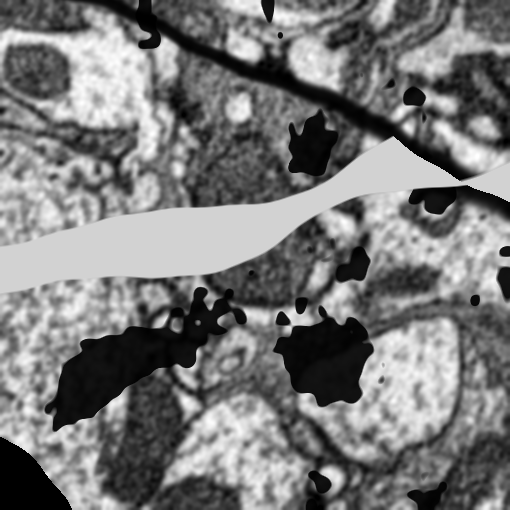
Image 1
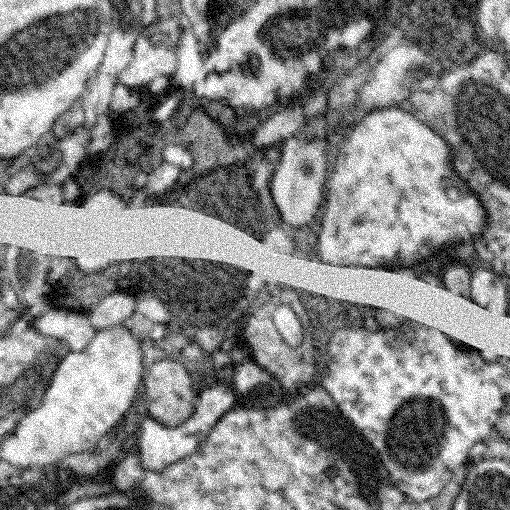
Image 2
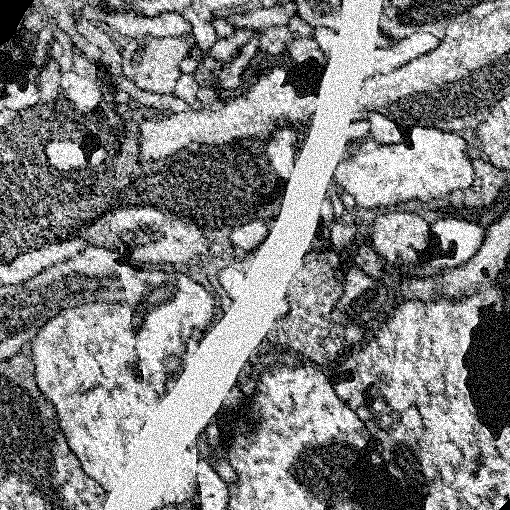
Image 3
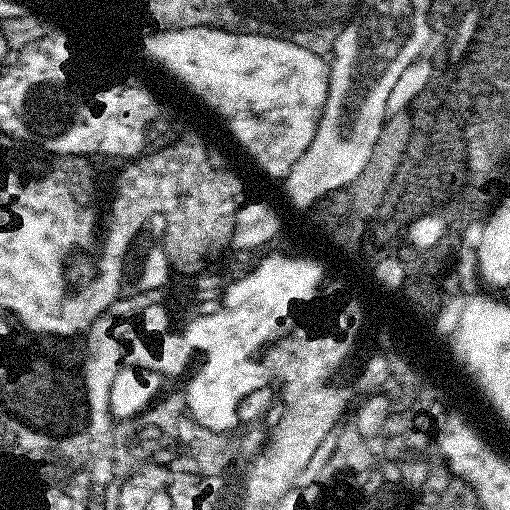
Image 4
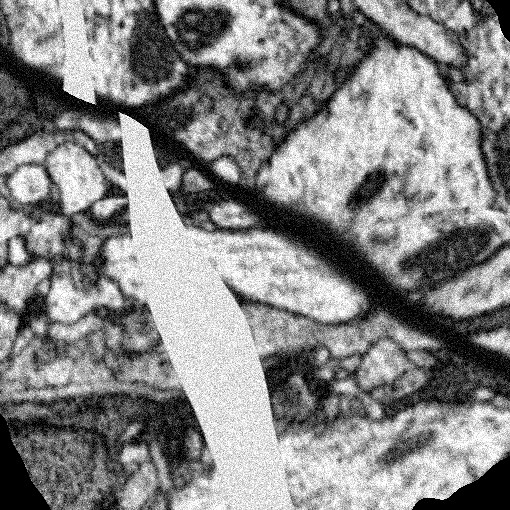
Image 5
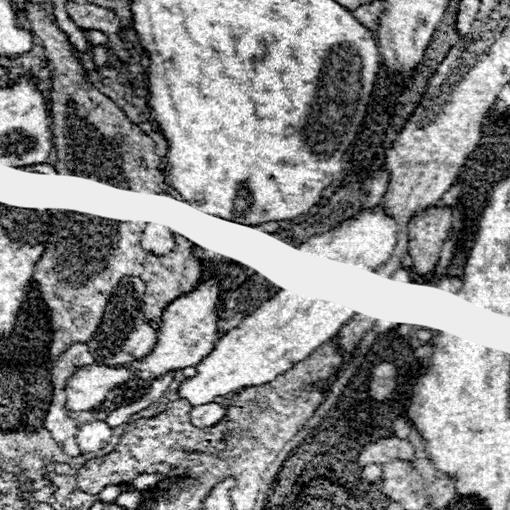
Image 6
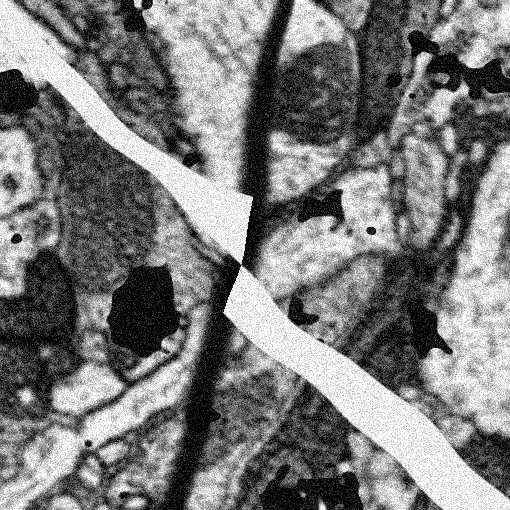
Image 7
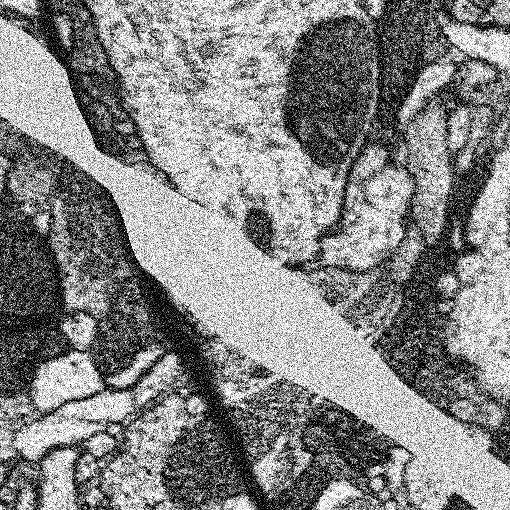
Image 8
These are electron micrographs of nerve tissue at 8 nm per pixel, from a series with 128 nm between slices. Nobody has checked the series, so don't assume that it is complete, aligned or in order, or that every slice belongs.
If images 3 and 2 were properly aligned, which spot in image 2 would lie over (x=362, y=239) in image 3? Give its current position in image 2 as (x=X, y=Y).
(x=193, y=363)

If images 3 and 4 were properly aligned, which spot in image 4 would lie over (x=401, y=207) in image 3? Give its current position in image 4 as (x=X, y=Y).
(x=204, y=363)

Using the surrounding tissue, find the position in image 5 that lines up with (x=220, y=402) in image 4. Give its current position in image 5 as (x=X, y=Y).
(x=96, y=274)

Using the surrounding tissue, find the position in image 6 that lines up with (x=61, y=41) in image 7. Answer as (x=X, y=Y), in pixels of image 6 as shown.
(x=44, y=29)

